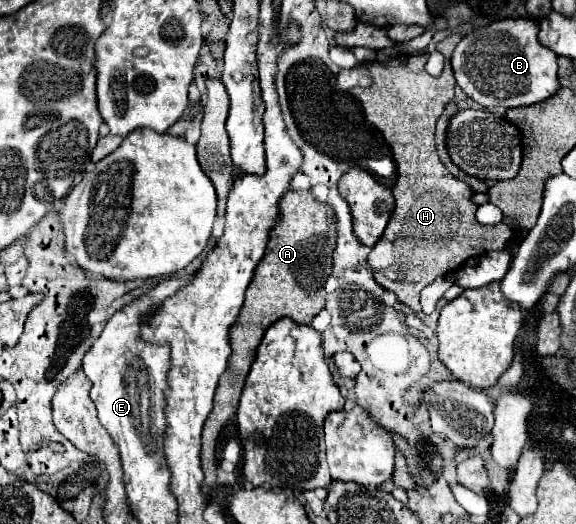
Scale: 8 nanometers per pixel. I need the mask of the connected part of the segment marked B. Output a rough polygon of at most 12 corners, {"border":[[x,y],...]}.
{"border":[[505,18],[453,52],[483,108],[531,106],[559,90],[537,22]]}

